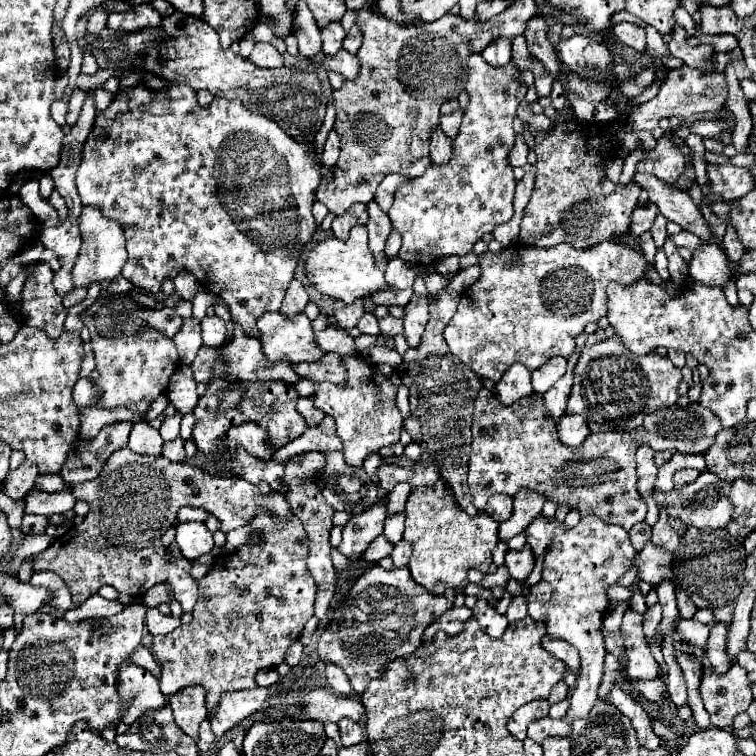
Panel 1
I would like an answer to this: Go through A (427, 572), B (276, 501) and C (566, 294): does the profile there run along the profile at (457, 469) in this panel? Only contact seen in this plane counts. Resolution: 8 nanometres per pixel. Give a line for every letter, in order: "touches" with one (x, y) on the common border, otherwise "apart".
A: touches (458, 506)
B: apart
C: touches (451, 351)

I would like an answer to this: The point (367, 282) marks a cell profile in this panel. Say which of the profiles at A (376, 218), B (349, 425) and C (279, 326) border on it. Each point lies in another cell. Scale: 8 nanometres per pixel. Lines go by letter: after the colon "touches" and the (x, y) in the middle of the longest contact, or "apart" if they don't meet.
A: touches (371, 251)
B: apart
C: apart

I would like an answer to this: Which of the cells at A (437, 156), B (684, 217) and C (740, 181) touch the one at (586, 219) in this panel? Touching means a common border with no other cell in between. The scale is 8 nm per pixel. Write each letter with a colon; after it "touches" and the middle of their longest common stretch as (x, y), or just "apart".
A: apart
B: touches (636, 184)
C: apart

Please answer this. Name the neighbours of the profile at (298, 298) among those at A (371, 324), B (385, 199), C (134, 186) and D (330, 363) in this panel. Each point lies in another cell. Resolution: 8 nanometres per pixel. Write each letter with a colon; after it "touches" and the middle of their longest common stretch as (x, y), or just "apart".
A: apart
B: apart
C: touches (285, 294)
D: apart

